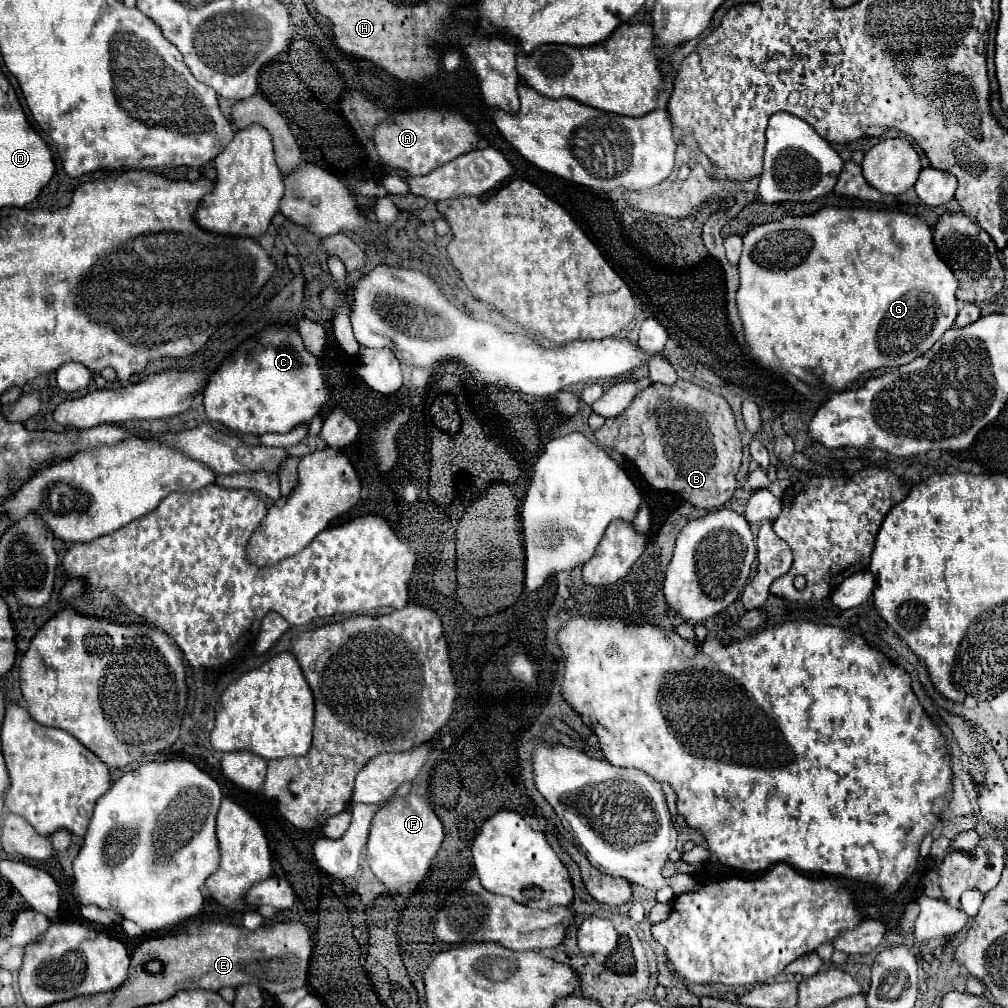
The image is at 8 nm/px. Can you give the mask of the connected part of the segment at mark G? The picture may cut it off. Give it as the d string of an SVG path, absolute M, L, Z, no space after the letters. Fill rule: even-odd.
M825 207L807 217L785 217L783 221L771 221L763 225L755 225L743 237L743 253L739 259L739 291L737 291L737 307L739 317L743 319L743 333L749 347L749 357L763 369L769 369L779 375L793 375L803 383L821 385L825 389L847 389L853 381L857 381L863 373L887 367L901 367L911 363L913 359L921 357L937 339L943 337L947 329L953 327L957 317L957 279L953 271L941 261L935 251L933 235L929 225L907 213L899 211L877 211L877 209L839 209L839 207Z

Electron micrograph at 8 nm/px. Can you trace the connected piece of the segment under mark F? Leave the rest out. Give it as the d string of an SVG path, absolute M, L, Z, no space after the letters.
M409 793L407 797L397 797L391 803L387 803L373 817L367 841L367 861L375 877L389 889L407 883L421 883L441 843L443 825L433 813L429 799Z

